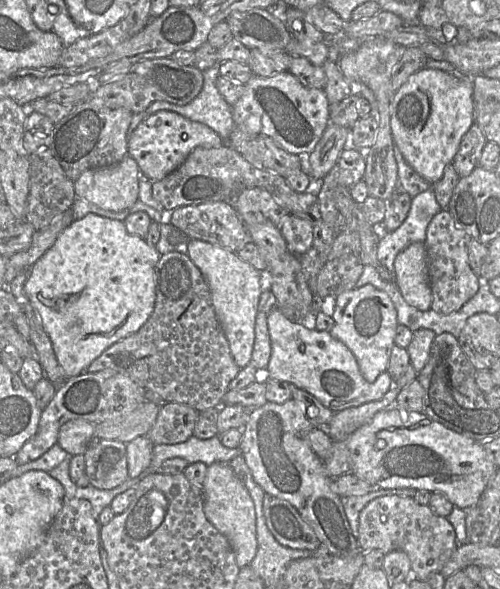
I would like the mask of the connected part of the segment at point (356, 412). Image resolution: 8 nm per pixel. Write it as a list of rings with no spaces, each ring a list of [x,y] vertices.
[[[393,380],[390,390],[380,400],[334,412],[326,432],[334,442],[346,441],[358,428],[370,422],[378,412],[396,405],[400,391]]]

